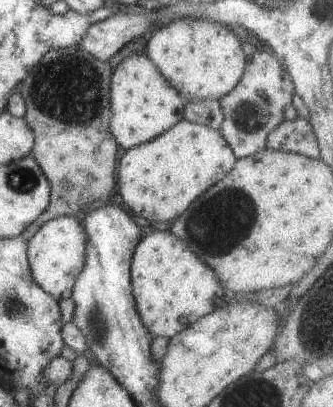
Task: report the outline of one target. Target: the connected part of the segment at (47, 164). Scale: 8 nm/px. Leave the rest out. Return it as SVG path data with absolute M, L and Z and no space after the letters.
M80 48L49 50L45 54L46 58L42 57L42 62L38 62L38 66L34 66L34 70L30 70L30 74L26 74L26 78L20 82L20 94L26 102L26 114L23 117L35 136L31 155L35 157L51 186L50 204L25 230L28 232L28 240L50 219L66 215L82 216L83 209L91 202L98 199L108 202L107 199L115 188L122 149L110 132L112 106L108 86L111 83L112 68L106 62L98 62L98 58L90 58L91 54L86 52L87 50Z

